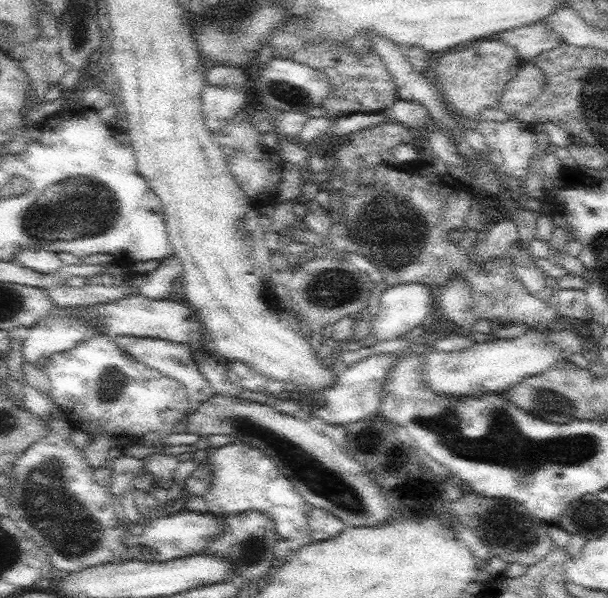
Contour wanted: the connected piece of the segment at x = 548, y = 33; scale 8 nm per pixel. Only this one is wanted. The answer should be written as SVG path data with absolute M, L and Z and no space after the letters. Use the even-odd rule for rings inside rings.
M543 21L502 32L498 37L502 42L510 44L525 62L532 61L540 53L552 50L564 42L561 35L553 32Z

